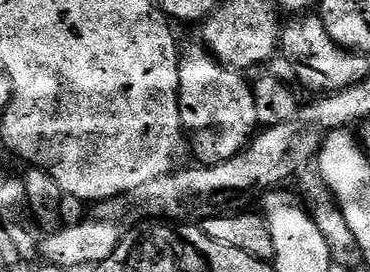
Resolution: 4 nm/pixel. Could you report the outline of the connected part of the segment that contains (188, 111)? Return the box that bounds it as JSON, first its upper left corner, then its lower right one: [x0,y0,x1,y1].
[178,45,259,166]

